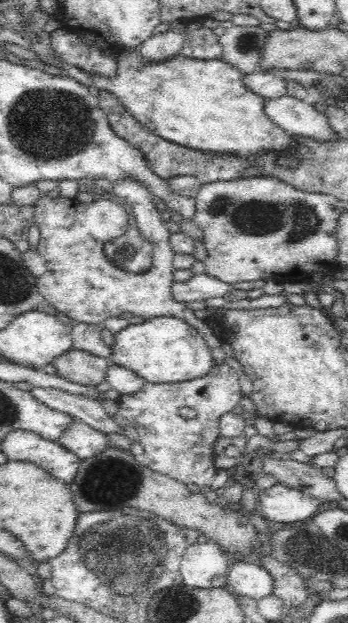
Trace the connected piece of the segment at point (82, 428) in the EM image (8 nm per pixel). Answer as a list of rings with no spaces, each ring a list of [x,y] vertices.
[[[77,419],[68,424],[68,428],[57,441],[66,450],[76,454],[81,461],[103,452],[108,447],[108,439],[101,430]]]

